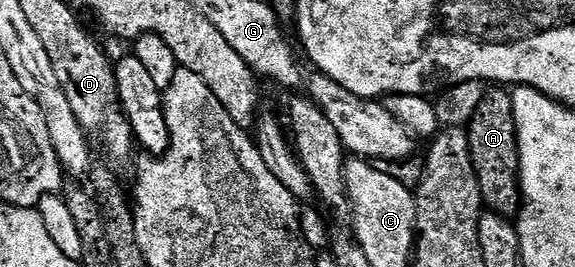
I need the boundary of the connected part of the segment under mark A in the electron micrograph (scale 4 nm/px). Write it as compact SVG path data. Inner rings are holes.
M503 88L484 89L481 105L465 129L484 207L492 214L514 219L523 209L523 189L519 186L519 141L510 93Z

